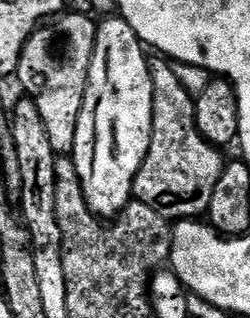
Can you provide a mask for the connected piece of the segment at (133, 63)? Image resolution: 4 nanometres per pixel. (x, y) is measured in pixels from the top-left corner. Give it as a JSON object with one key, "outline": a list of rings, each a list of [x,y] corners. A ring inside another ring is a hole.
{"outline":[[[106,16],[98,24],[95,51],[91,55],[91,67],[87,79],[87,91],[83,99],[83,111],[79,111],[79,127],[75,127],[75,143],[71,154],[83,189],[83,199],[98,219],[116,217],[124,211],[130,201],[134,200],[135,175],[143,167],[143,159],[147,159],[147,151],[151,147],[153,84],[149,70],[150,58],[145,57],[145,53],[147,54],[146,46],[121,16]]]}

